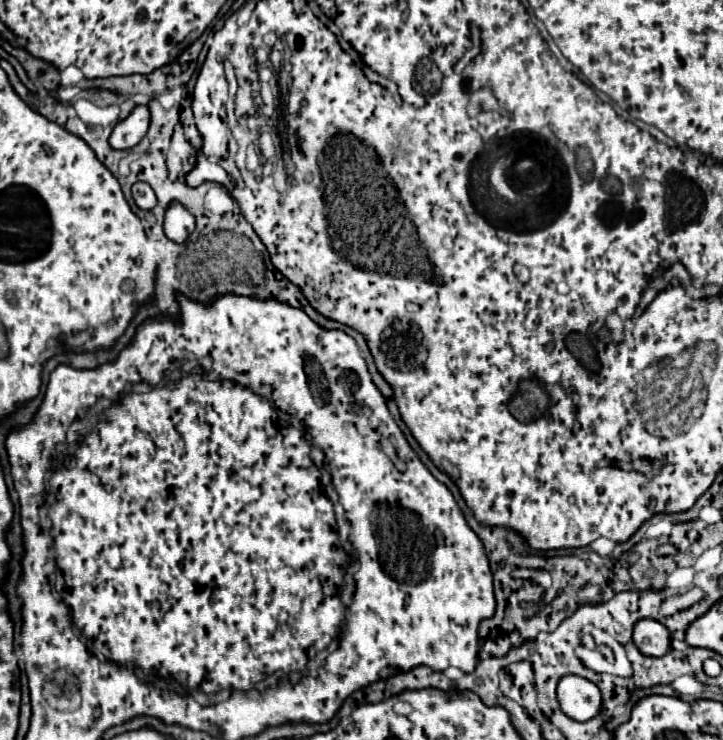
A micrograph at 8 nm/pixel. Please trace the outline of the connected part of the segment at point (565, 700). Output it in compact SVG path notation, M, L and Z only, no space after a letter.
M569 674L563 676L557 684L557 700L563 710L573 720L585 722L599 714L601 708L601 692L587 678Z

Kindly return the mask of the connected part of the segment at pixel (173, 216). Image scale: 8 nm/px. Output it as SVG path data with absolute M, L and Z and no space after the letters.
M173 204L167 210L167 216L165 216L165 234L167 234L167 238L181 244L183 240L187 240L187 236L193 230L195 230L195 218L191 216L191 212L187 212L181 204Z

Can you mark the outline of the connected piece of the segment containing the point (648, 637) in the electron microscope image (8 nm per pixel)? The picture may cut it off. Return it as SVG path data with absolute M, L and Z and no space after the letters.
M639 620L633 628L633 642L645 656L663 656L671 648L669 630L657 620Z

